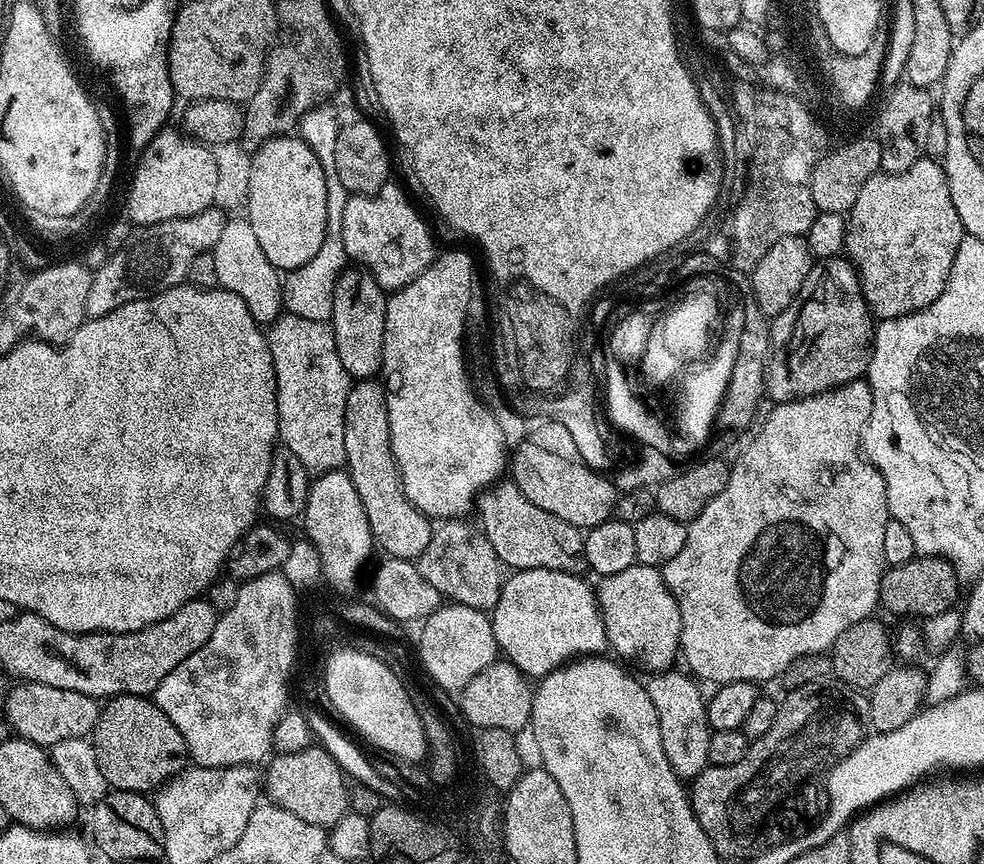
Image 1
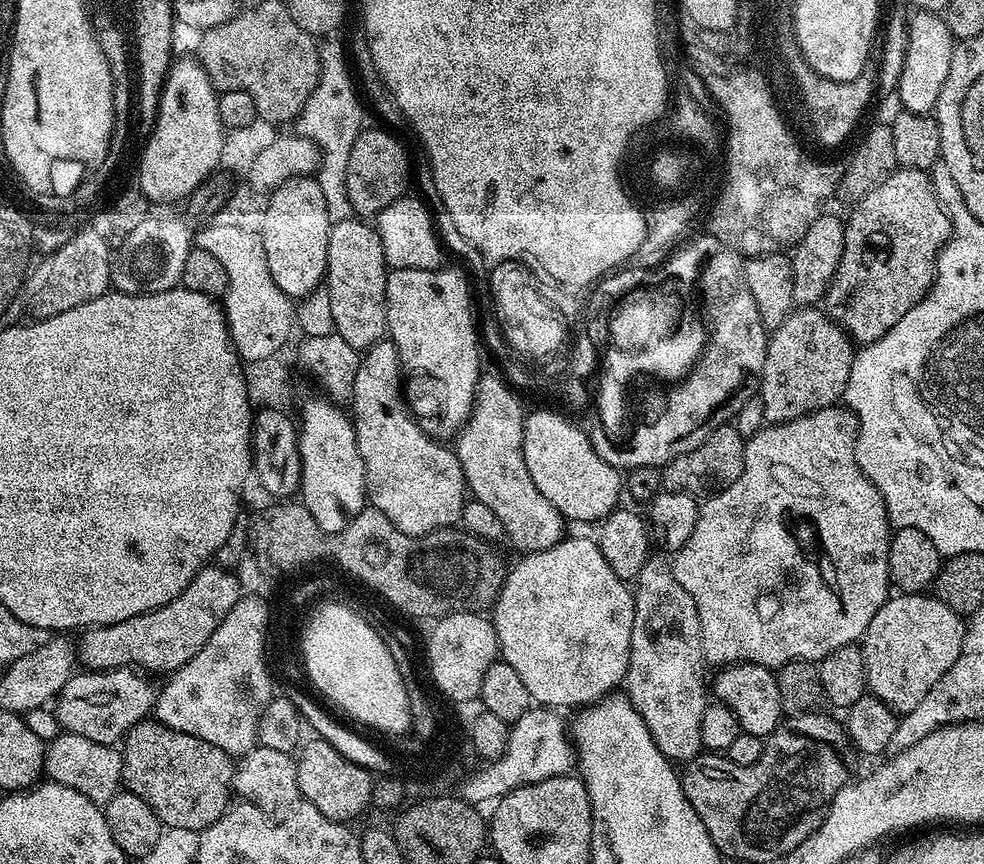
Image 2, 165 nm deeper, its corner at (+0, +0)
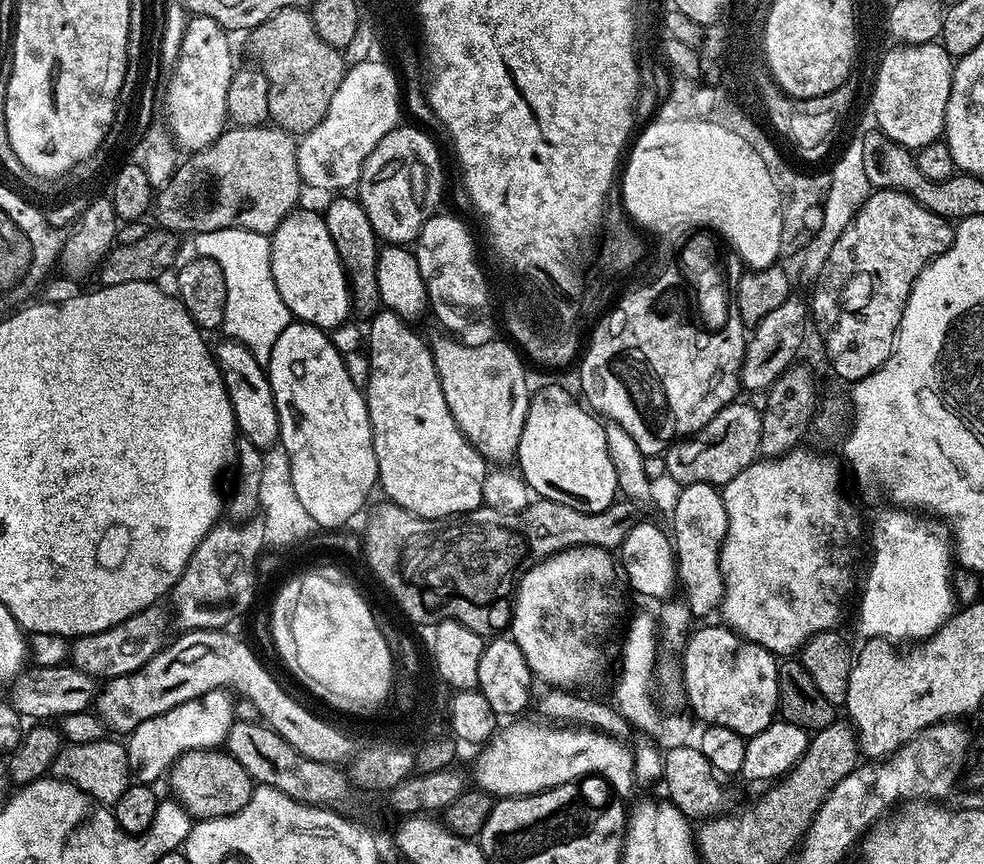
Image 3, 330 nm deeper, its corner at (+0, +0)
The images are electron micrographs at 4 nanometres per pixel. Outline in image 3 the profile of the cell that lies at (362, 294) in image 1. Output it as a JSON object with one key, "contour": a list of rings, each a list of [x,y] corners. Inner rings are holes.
{"contour":[[[340,194],[328,204],[328,209],[323,209],[322,215],[326,222],[326,230],[330,230],[330,238],[334,238],[334,250],[338,250],[338,258],[342,262],[344,272],[348,276],[348,294],[350,297],[350,308],[363,318],[371,318],[381,311],[382,305],[378,294],[378,270],[376,269],[376,254],[378,241],[374,230],[370,226],[370,218],[366,218],[366,210],[361,206],[359,199],[352,200],[348,194]]]}

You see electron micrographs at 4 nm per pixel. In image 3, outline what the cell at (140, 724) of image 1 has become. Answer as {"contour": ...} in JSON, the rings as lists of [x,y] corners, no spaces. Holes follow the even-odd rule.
{"contour":[[[191,748],[177,756],[166,773],[166,781],[172,787],[171,795],[177,804],[196,820],[213,820],[233,816],[246,802],[250,802],[254,781],[247,770],[227,751],[214,748]]]}

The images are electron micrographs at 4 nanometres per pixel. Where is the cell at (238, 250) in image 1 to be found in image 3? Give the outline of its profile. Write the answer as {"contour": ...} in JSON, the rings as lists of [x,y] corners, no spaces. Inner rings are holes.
{"contour":[[[223,228],[197,233],[193,240],[193,251],[214,258],[226,277],[226,311],[220,327],[223,335],[246,346],[261,362],[267,361],[278,335],[292,322],[291,312],[274,284],[271,239],[245,228]]]}

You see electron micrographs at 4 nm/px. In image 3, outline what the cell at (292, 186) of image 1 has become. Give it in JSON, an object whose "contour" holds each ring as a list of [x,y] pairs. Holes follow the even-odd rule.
{"contour":[[[293,210],[271,233],[274,284],[297,321],[316,328],[331,330],[345,323],[350,316],[348,276],[334,250],[334,238],[326,230],[323,215]]]}

